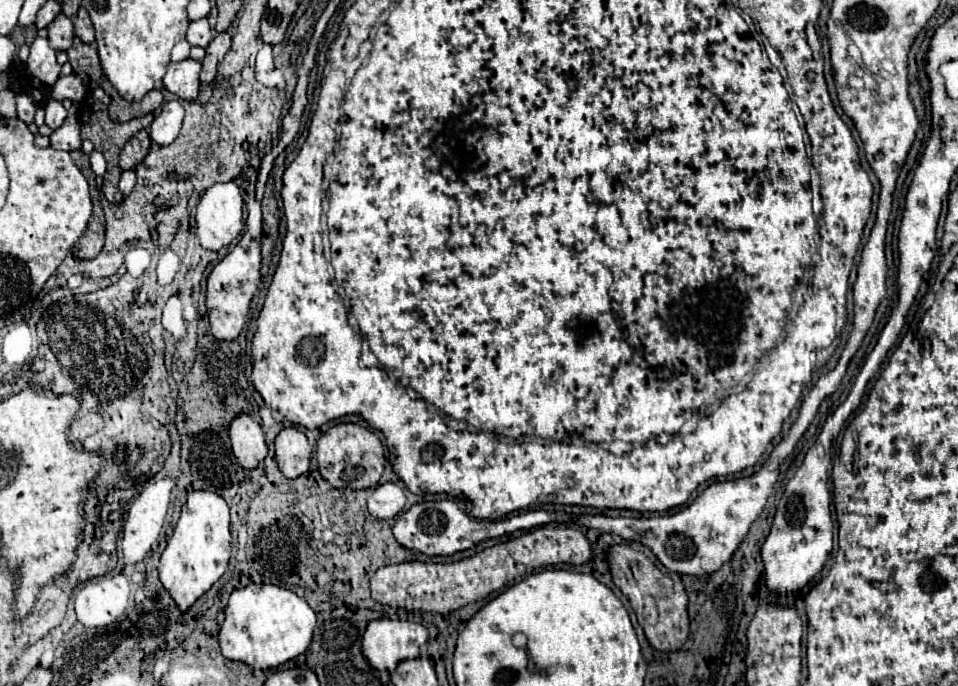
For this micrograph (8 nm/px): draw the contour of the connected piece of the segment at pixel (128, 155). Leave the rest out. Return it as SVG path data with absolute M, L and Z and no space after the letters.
M146 130L138 132L134 138L128 140L128 144L120 152L120 168L122 170L134 170L148 154L150 150L150 136Z

